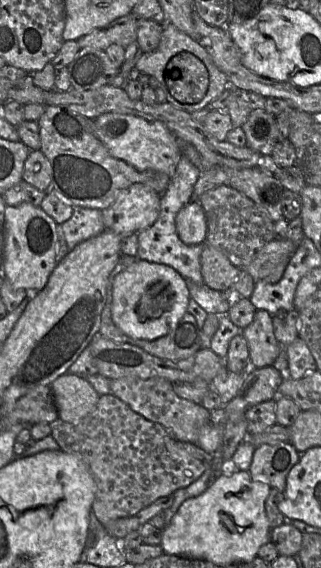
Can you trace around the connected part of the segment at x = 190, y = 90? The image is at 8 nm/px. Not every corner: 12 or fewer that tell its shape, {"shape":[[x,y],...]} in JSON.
{"shape":[[178,53],[164,69],[170,94],[196,104],[210,82],[204,61]]}

